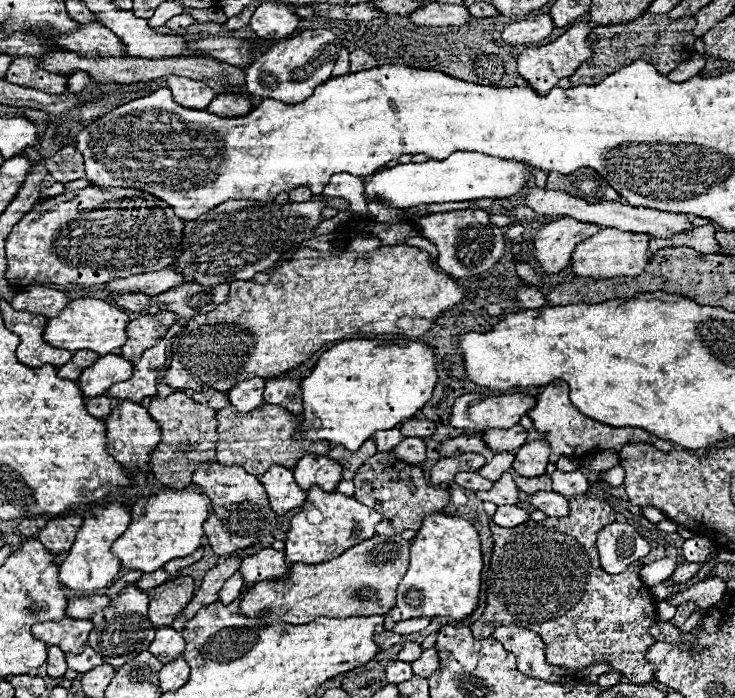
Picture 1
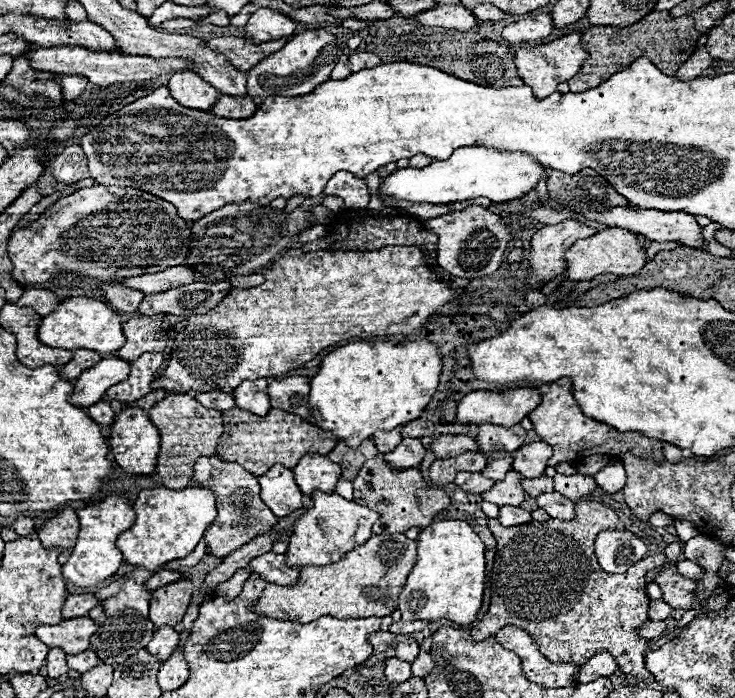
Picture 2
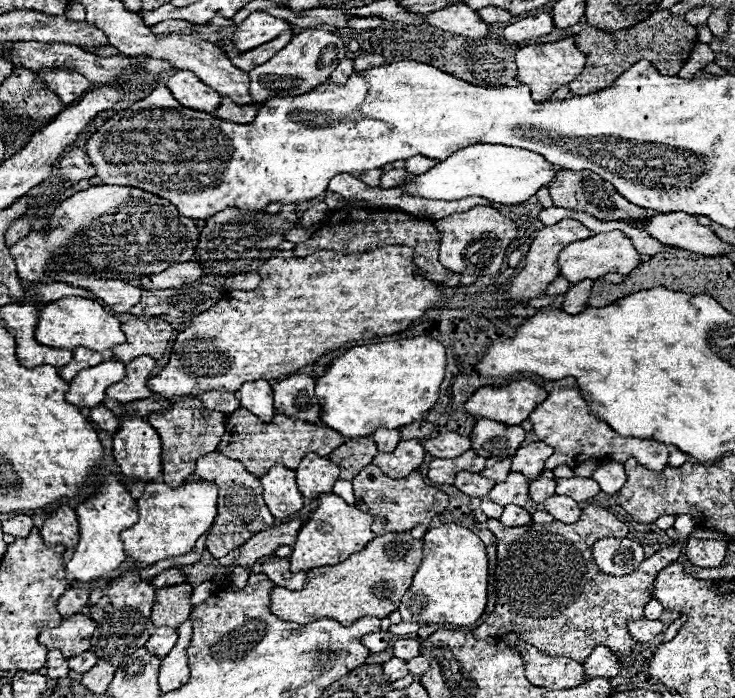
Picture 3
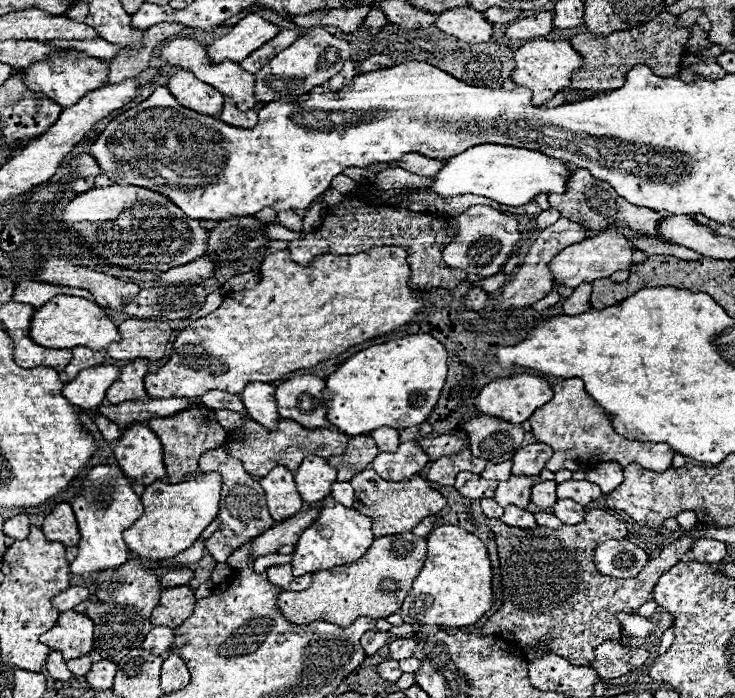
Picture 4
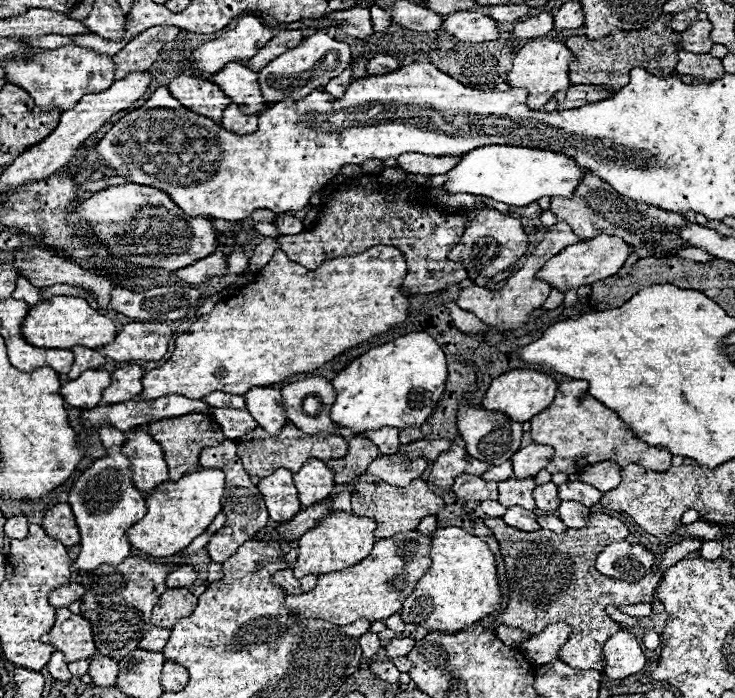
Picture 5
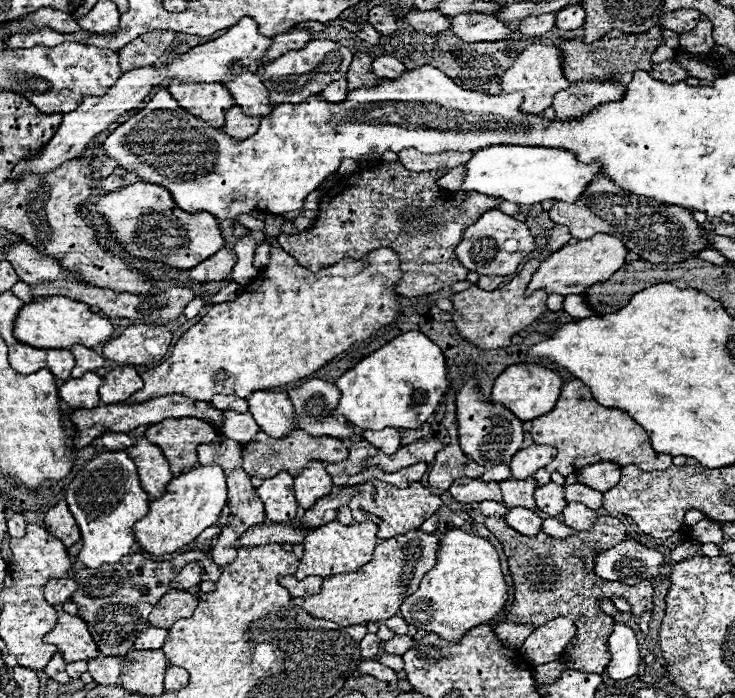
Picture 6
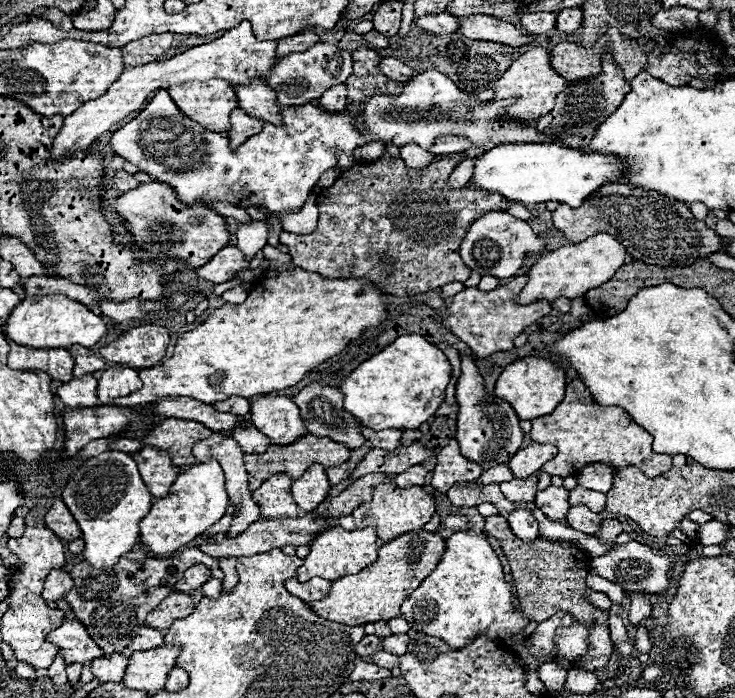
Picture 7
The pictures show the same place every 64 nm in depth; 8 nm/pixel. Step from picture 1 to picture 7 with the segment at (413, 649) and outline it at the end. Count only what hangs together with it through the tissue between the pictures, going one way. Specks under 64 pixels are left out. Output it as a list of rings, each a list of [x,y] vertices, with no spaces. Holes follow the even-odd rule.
[[[392,634],[382,640],[382,648],[386,648],[386,652],[394,652],[396,656],[402,656],[406,652],[408,642],[410,638],[406,634]]]

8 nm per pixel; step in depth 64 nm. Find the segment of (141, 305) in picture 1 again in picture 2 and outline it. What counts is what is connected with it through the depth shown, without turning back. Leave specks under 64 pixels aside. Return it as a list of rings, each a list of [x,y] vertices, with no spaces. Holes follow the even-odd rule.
[[[120,282],[102,284],[100,290],[102,290],[102,296],[110,302],[110,306],[116,308],[118,312],[136,312],[138,304],[144,300],[142,292],[124,288],[124,284],[120,284]]]

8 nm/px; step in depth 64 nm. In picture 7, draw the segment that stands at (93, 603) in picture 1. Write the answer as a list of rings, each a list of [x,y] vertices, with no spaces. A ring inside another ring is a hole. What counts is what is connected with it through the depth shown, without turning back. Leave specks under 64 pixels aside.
[[[56,570],[50,572],[50,576],[44,582],[44,590],[42,590],[42,598],[46,602],[56,602],[60,598],[64,598],[64,594],[74,586],[70,574],[66,570]]]

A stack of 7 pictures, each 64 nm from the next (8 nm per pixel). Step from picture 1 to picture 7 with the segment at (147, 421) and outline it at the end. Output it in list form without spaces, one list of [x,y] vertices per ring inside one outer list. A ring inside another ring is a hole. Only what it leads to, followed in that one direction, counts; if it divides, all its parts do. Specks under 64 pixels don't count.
[[[144,446],[140,452],[132,454],[132,458],[136,460],[142,480],[148,486],[148,490],[152,492],[152,496],[166,498],[170,484],[174,484],[174,480],[180,474],[180,468],[172,464],[170,454],[160,448]]]

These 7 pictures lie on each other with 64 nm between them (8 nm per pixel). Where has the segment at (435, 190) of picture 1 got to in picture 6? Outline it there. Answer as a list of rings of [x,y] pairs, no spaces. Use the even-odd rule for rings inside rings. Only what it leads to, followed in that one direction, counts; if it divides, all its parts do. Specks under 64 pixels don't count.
[[[488,146],[476,150],[474,156],[466,162],[466,178],[462,184],[464,192],[482,192],[486,196],[496,196],[500,200],[518,202],[532,206],[544,200],[562,200],[574,204],[582,192],[592,184],[596,176],[602,174],[602,166],[582,164],[572,152],[562,148],[546,146]]]

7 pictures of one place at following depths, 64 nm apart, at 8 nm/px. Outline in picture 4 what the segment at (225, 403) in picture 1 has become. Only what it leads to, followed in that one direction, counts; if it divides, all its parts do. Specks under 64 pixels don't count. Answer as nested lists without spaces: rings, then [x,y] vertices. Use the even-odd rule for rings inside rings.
[[[210,390],[206,392],[200,402],[212,410],[234,410],[234,412],[242,412],[244,404],[236,394],[228,394],[228,392],[220,392],[220,390]]]

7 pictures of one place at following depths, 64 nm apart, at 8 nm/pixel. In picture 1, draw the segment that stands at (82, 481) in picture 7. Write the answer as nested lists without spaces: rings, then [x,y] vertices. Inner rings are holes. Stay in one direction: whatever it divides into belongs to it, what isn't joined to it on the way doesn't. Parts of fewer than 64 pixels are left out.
[[[112,500],[106,506],[90,508],[86,512],[92,512],[92,514],[84,514],[84,524],[76,534],[74,546],[70,548],[70,554],[64,560],[64,564],[60,564],[60,582],[72,590],[94,592],[94,590],[106,588],[116,578],[120,570],[120,560],[110,552],[110,548],[112,548],[112,542],[120,538],[122,532],[128,528],[132,518],[128,508],[118,500]]]

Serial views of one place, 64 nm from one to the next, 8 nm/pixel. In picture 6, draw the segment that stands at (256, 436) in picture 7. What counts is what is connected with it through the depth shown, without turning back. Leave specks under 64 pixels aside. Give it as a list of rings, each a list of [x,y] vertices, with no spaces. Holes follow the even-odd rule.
[[[226,412],[224,414],[224,424],[220,428],[220,432],[226,438],[232,438],[236,442],[240,442],[242,446],[256,442],[256,434],[260,432],[260,428],[256,426],[254,418],[246,412],[246,414],[234,414],[234,412]]]

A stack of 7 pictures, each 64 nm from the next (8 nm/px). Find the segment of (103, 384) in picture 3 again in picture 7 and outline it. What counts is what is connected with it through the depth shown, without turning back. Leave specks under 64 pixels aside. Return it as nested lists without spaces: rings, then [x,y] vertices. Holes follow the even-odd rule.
[[[80,376],[78,380],[70,380],[66,384],[62,384],[56,392],[56,396],[72,410],[76,408],[90,408],[98,404],[98,396],[96,396],[96,378],[94,376]]]

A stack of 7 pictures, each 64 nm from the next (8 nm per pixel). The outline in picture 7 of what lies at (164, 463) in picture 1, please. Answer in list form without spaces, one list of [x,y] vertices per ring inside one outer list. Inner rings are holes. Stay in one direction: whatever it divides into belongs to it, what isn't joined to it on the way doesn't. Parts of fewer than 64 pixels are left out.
[[[166,418],[162,424],[158,424],[144,440],[142,444],[154,446],[160,450],[168,450],[172,462],[178,468],[188,468],[196,464],[196,458],[192,456],[192,446],[208,438],[212,430],[208,430],[204,424],[194,420],[180,420],[180,418]]]

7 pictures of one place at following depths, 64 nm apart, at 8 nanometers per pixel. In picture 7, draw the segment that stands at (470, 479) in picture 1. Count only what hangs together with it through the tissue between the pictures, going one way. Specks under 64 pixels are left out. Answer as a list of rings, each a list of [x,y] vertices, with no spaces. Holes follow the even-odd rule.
[[[460,482],[448,490],[448,498],[454,506],[460,506],[460,508],[472,508],[472,506],[480,506],[484,502],[490,502],[498,508],[498,512],[502,516],[508,516],[512,510],[518,510],[518,506],[522,506],[522,510],[530,510],[530,512],[536,508],[534,502],[512,504],[510,500],[506,500],[506,496],[498,488],[498,484],[478,486],[476,482]]]

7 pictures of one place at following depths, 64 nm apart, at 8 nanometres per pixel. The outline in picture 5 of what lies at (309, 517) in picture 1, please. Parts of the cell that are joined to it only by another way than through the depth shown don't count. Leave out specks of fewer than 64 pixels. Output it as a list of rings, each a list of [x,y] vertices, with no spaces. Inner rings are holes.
[[[332,512],[328,518],[322,518],[320,524],[298,540],[298,558],[294,564],[294,576],[308,576],[308,574],[326,574],[338,572],[342,568],[350,568],[370,556],[370,548],[374,546],[376,524],[370,518],[356,518],[354,514]]]

